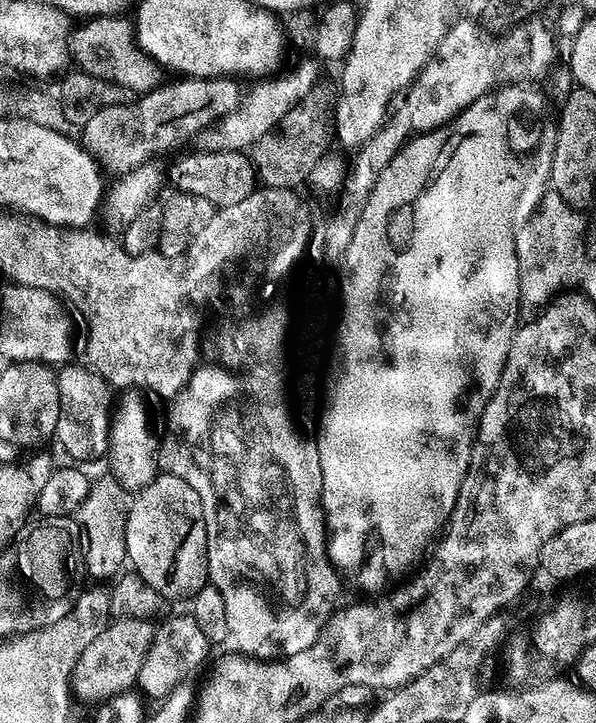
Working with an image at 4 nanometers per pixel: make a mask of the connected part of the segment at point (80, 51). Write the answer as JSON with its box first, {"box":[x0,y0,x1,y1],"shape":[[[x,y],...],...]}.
{"box":[71,14,162,94],"shape":[[[96,14],[85,24],[78,23],[71,31],[71,59],[76,60],[81,69],[88,70],[93,66],[92,56],[96,56],[99,75],[115,80],[124,89],[143,94],[161,83],[162,69],[155,60],[149,58],[136,42],[136,29],[133,21],[124,14]]]}

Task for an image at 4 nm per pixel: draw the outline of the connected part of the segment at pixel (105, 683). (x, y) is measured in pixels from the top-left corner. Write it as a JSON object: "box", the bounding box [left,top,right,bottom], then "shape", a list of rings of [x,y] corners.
{"box":[72,618,157,702],"shape":[[[116,618],[82,652],[72,671],[72,694],[77,701],[103,702],[109,696],[131,689],[139,681],[142,662],[156,634],[157,625],[148,618]]]}

